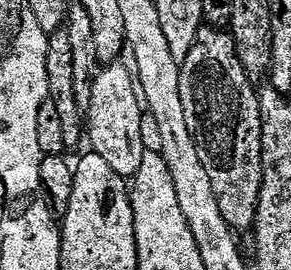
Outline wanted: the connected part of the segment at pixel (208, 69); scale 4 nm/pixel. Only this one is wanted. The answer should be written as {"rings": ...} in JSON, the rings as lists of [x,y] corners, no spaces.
{"rings":[[[208,24],[202,25],[197,45],[191,48],[187,60],[181,63],[179,96],[183,99],[183,112],[187,112],[187,128],[191,128],[191,136],[199,148],[199,160],[203,160],[203,168],[207,168],[207,176],[211,176],[211,188],[215,188],[215,196],[219,200],[219,212],[223,212],[223,220],[227,220],[227,224],[237,232],[248,231],[256,221],[257,204],[261,191],[261,100],[258,91],[256,89],[253,91],[252,85],[254,86],[254,83],[237,55],[237,42],[232,33],[215,32],[214,27]]]}

